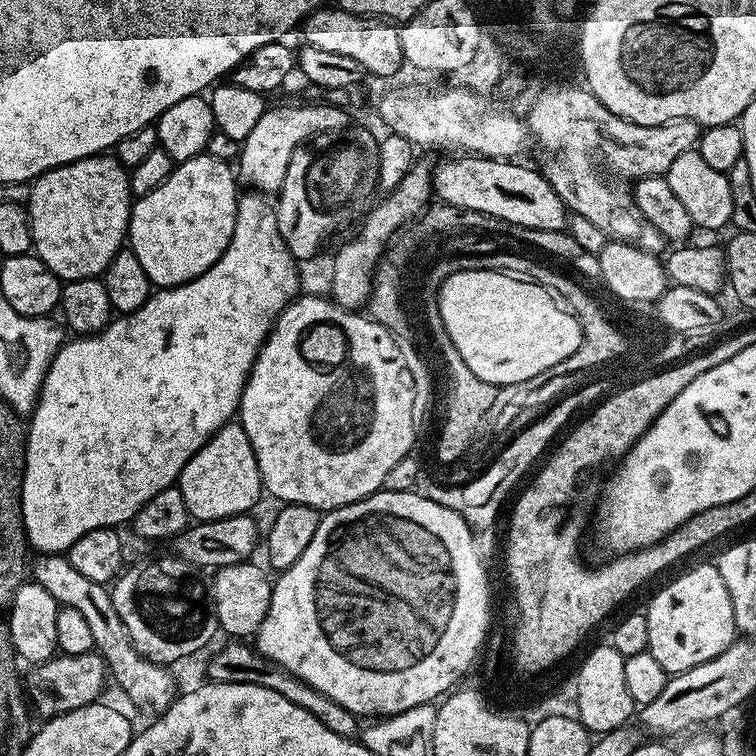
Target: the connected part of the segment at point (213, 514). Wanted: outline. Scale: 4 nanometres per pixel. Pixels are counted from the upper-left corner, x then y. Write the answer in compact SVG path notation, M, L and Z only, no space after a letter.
M239 422L223 424L202 446L202 450L198 450L194 458L186 462L178 486L182 490L182 498L186 498L188 515L193 521L251 513L251 508L262 497L262 485L258 458L254 454L254 446L250 446L250 438L246 438L244 427Z

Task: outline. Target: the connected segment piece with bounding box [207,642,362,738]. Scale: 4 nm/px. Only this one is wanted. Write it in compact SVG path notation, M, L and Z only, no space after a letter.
M228 643L232 644L226 645L209 662L207 676L209 681L225 680L226 682L238 682L241 686L253 684L266 686L270 690L282 694L282 698L290 698L290 702L302 706L302 710L314 714L314 718L318 718L318 722L322 722L322 726L326 726L326 730L334 730L334 734L342 734L343 736L359 737L362 727L361 721L350 710L346 710L346 706L338 706L338 702L334 702L334 698L326 698L326 694L314 690L314 686L302 682L284 668L277 668L274 662L270 662L261 652L257 652L251 643Z

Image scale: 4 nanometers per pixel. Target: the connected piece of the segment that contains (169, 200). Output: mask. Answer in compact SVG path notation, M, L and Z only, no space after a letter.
M205 154L176 164L158 190L133 203L127 243L157 289L177 288L218 262L234 234L236 184L238 176L229 161Z

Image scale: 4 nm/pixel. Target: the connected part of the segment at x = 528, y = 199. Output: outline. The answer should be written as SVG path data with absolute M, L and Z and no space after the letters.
M460 154L457 155L457 160L444 160L441 162L437 168L434 168L432 172L432 186L437 197L441 196L443 203L445 205L451 206L453 208L459 208L461 210L474 210L475 212L481 212L487 216L493 216L499 220L506 221L507 224L517 224L523 228L533 228L534 230L550 230L551 232L563 232L568 227L568 222L570 219L569 209L566 207L565 202L559 194L554 190L554 186L550 186L550 182L546 179L543 174L539 171L536 172L532 168L527 168L524 164L516 164L520 162L513 162L508 158L485 158L482 156L473 156L471 154Z

